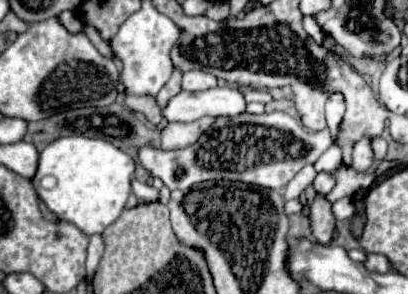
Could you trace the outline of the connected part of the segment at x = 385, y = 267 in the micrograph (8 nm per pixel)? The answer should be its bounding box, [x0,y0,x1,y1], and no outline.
[364,253,390,273]

